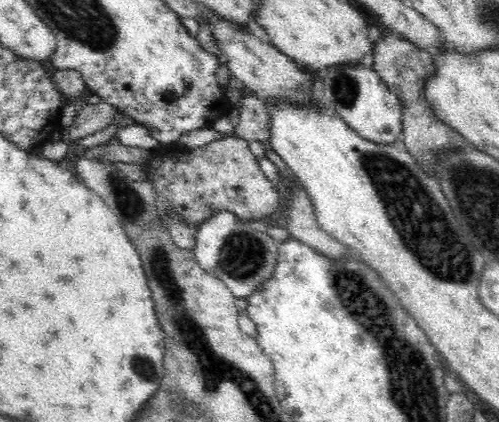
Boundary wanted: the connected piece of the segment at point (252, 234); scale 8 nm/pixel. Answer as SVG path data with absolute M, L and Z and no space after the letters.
M221 209L198 226L193 251L203 270L223 281L234 297L245 299L259 292L260 286L272 275L279 243L266 232L251 228L251 222L243 221L235 213Z

